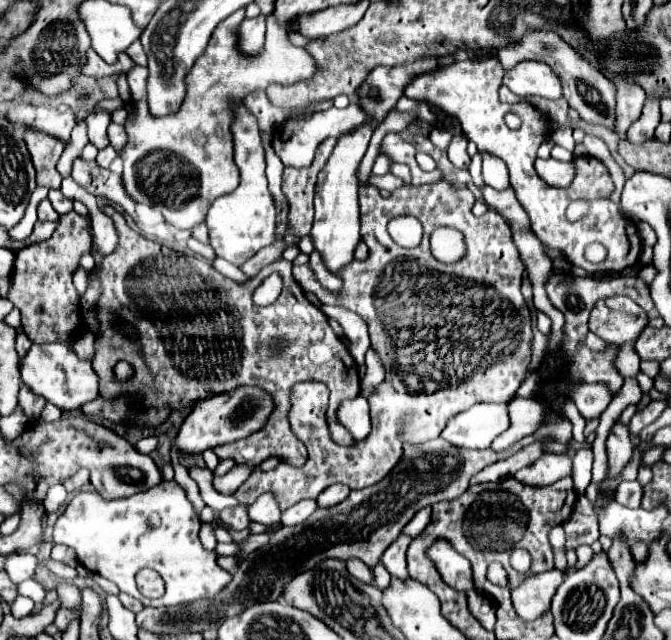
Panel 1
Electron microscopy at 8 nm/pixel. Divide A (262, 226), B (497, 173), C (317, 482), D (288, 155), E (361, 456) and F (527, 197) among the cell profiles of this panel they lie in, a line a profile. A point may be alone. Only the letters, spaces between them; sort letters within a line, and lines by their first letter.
A
B
C E
D
F

